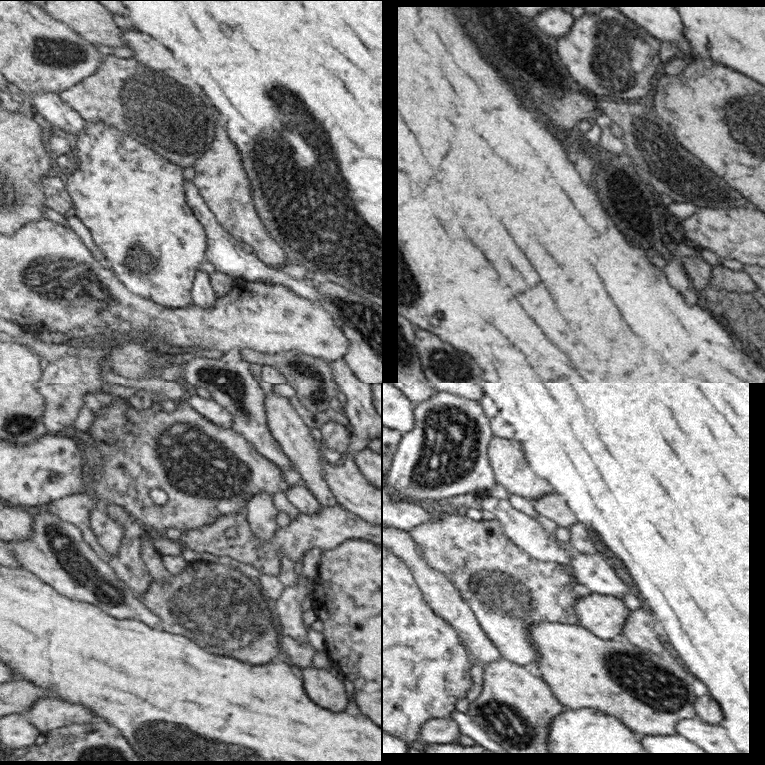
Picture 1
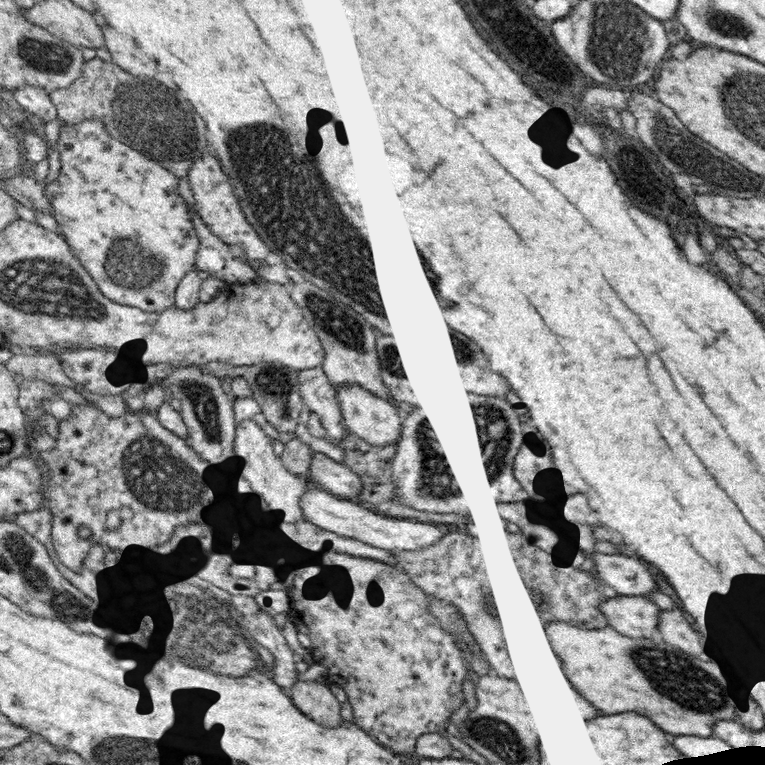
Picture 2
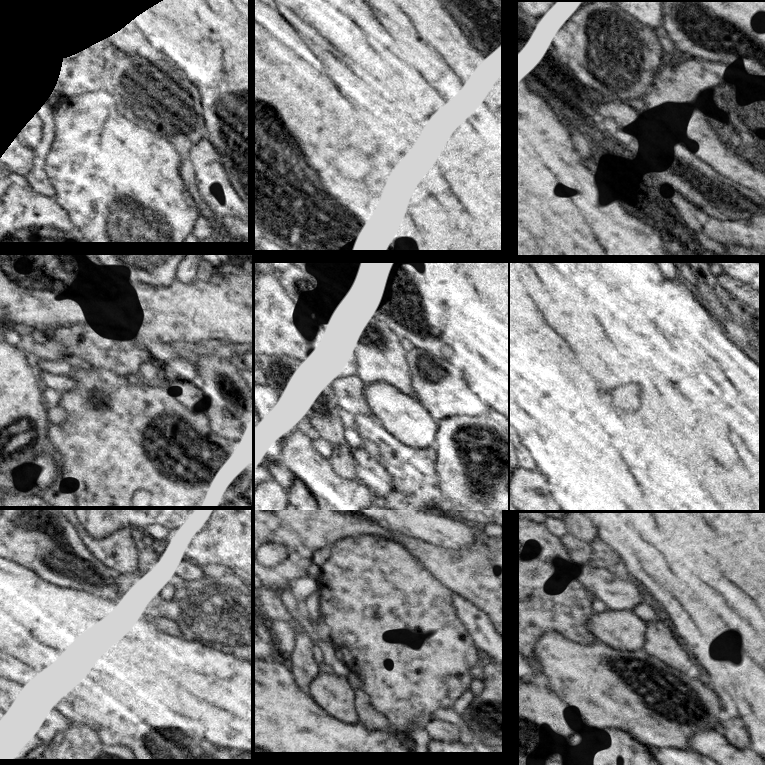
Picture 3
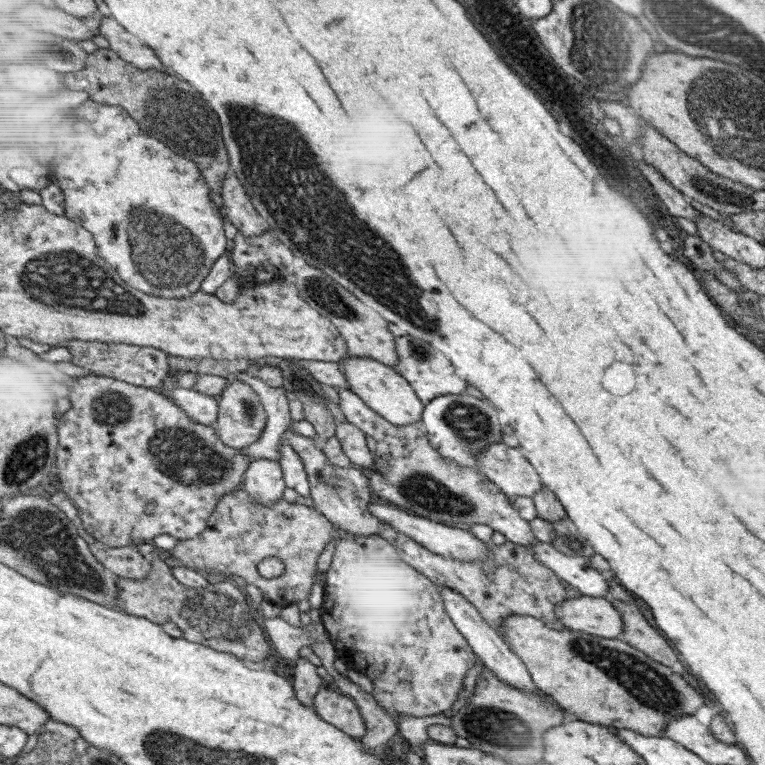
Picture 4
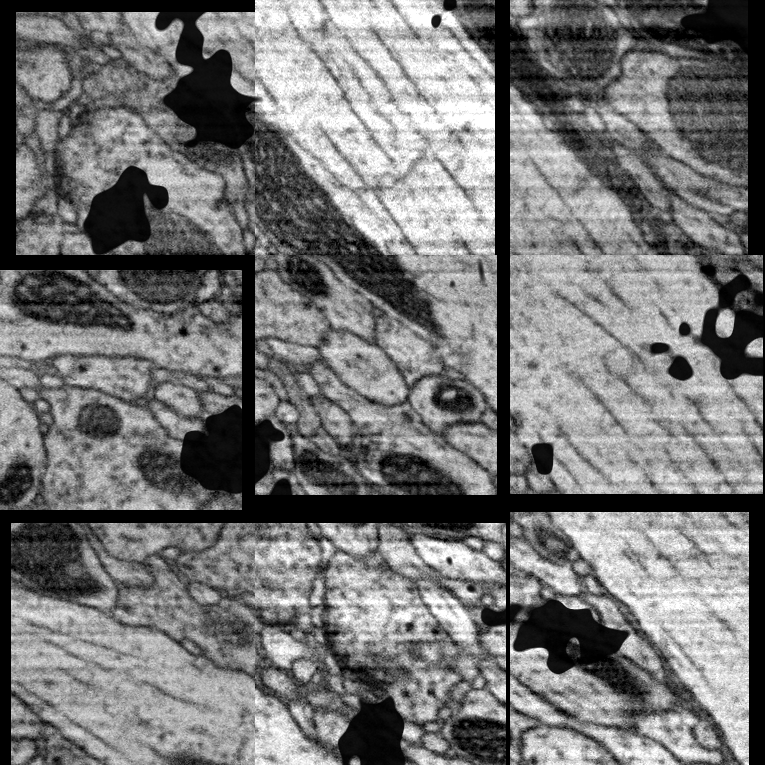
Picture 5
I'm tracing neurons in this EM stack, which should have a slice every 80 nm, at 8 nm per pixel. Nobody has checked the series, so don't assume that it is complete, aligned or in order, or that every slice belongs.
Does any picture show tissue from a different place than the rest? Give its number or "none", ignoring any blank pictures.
none

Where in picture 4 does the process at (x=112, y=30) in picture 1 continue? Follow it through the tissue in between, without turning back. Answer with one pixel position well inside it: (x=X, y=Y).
(x=59, y=22)

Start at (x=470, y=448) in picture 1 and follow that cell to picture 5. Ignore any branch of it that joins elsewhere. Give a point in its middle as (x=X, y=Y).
(x=442, y=402)

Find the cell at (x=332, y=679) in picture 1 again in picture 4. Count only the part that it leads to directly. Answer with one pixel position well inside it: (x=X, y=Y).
(x=342, y=712)

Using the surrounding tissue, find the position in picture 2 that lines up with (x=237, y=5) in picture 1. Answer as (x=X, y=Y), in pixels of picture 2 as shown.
(x=222, y=10)

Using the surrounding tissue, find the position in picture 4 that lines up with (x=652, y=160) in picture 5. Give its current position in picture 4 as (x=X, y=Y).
(x=669, y=160)

